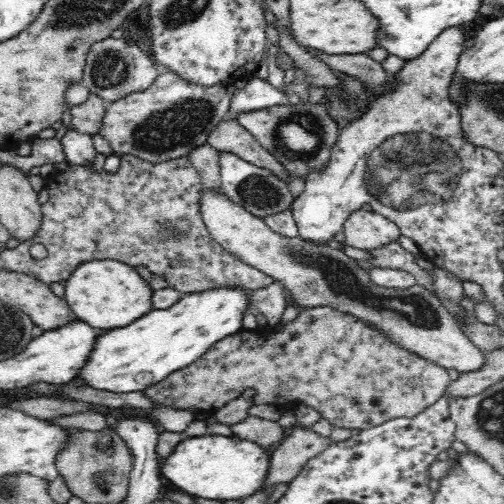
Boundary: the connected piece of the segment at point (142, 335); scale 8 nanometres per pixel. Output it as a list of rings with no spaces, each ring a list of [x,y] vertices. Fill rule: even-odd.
[[[218,286],[218,288],[206,288],[200,292],[188,292],[182,294],[176,304],[168,308],[151,310],[144,316],[122,328],[113,328],[101,333],[95,342],[92,352],[87,358],[87,363],[79,372],[79,376],[88,382],[92,389],[112,392],[130,393],[146,391],[150,386],[164,380],[169,374],[196,362],[209,348],[222,340],[224,337],[232,336],[243,330],[243,320],[246,313],[254,312],[251,306],[251,292],[243,286]]]

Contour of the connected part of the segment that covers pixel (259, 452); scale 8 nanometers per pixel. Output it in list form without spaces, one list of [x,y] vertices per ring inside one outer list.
[[[223,435],[187,436],[164,458],[160,474],[180,491],[206,500],[243,499],[260,489],[271,455],[254,441]]]

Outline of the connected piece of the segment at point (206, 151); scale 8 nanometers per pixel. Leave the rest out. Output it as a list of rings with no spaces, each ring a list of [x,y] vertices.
[[[205,143],[187,156],[200,176],[203,187],[221,191],[220,153]]]

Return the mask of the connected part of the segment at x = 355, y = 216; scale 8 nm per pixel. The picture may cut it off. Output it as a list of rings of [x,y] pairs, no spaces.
[[[368,208],[351,212],[342,231],[346,246],[367,252],[384,248],[401,235],[395,222]]]

